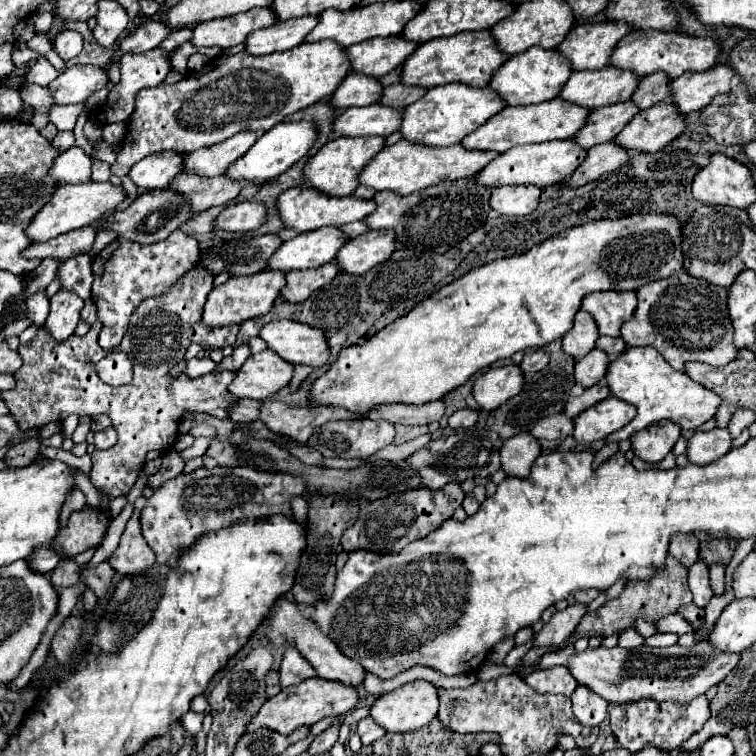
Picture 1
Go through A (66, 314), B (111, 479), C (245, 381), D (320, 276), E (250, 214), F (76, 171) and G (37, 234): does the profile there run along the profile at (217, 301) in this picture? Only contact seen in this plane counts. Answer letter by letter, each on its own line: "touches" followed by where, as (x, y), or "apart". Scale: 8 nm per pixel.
A: apart
B: touches (208, 325)
C: apart
D: touches (282, 287)
E: apart
F: apart
G: apart

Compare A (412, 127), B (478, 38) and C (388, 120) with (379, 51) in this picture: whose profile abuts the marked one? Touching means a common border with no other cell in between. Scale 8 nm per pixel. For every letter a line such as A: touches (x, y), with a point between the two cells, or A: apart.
A: apart
B: touches (409, 55)
C: apart

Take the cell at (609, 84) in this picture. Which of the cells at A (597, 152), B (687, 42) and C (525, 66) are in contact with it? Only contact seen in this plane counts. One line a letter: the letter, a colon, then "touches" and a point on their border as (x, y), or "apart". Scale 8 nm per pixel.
A: apart
B: touches (624, 69)
C: touches (564, 83)

